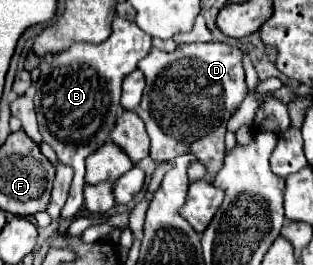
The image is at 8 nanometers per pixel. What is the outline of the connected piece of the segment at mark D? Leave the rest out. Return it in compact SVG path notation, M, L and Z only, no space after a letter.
M220 42L186 44L178 46L170 54L158 48L150 48L150 52L138 62L138 70L142 70L146 76L146 88L136 112L142 116L150 136L150 158L154 162L168 162L180 154L194 154L196 160L206 166L208 178L214 178L224 164L226 124L248 94L242 70L242 50Z

